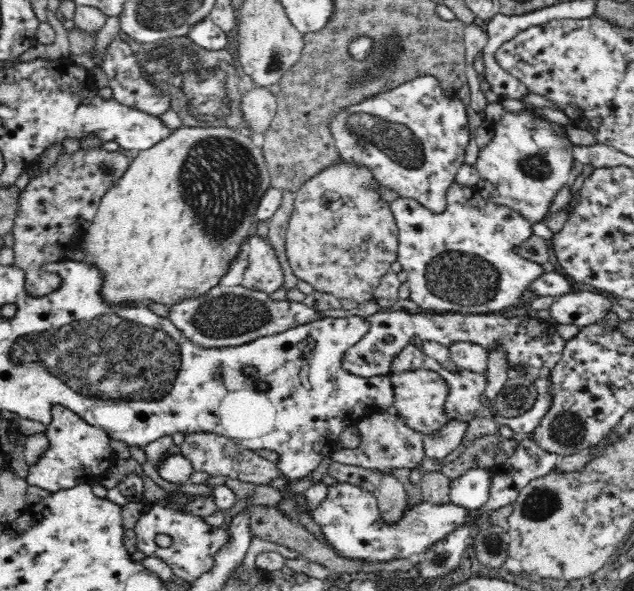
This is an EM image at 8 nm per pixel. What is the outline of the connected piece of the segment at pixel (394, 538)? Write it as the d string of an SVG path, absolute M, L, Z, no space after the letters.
M347 482L328 486L327 495L312 511L312 517L319 525L324 539L334 547L339 556L357 558L361 561L389 561L400 557L414 559L423 555L436 541L447 537L457 525L463 525L473 510L449 502L435 505L421 502L412 508L405 505L399 521L387 523L377 508L373 493Z

